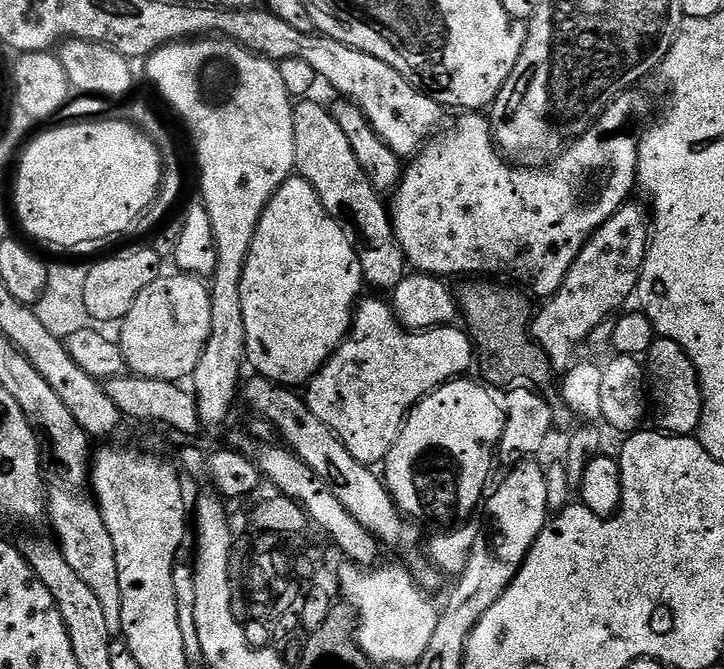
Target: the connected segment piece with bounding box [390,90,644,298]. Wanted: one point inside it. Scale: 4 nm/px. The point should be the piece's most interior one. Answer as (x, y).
(461, 209)

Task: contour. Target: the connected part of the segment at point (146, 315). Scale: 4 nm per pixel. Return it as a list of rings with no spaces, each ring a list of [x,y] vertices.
[[[162,274],[154,282],[150,282],[150,286],[146,286],[146,290],[142,290],[138,298],[134,298],[134,306],[130,306],[123,320],[119,321],[118,343],[127,371],[133,376],[151,380],[187,381],[198,366],[198,358],[202,358],[202,350],[206,350],[206,342],[210,338],[212,297],[209,285],[198,276],[175,275]]]

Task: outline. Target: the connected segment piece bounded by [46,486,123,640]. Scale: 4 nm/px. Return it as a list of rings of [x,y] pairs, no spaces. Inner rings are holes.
[[[60,486],[46,498],[46,516],[56,533],[55,537],[66,562],[81,576],[82,582],[94,591],[105,613],[105,625],[114,640],[123,637],[121,620],[121,591],[118,582],[117,550],[114,540],[106,528],[100,508],[95,501],[76,494],[74,490]]]

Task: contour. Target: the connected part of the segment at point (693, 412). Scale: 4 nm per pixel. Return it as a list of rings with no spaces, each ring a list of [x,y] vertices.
[[[658,338],[652,343],[646,357],[646,384],[654,405],[654,416],[656,412],[655,427],[659,431],[670,436],[691,436],[699,429],[704,395],[696,368],[678,342]]]

